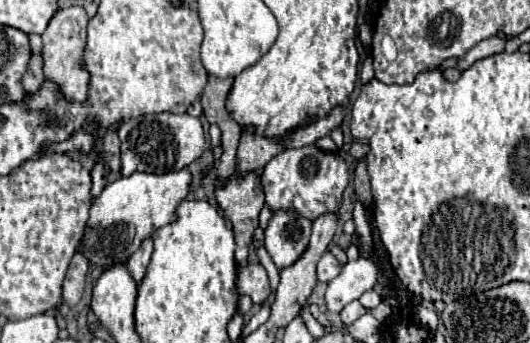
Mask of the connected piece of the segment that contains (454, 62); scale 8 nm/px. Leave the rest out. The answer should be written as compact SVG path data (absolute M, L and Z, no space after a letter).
M494 36L494 38L486 38L482 42L478 42L476 46L472 46L462 58L448 58L446 62L442 62L440 68L458 68L458 70L468 70L476 60L482 60L482 58L488 58L488 56L494 56L498 52L504 50L504 42Z

